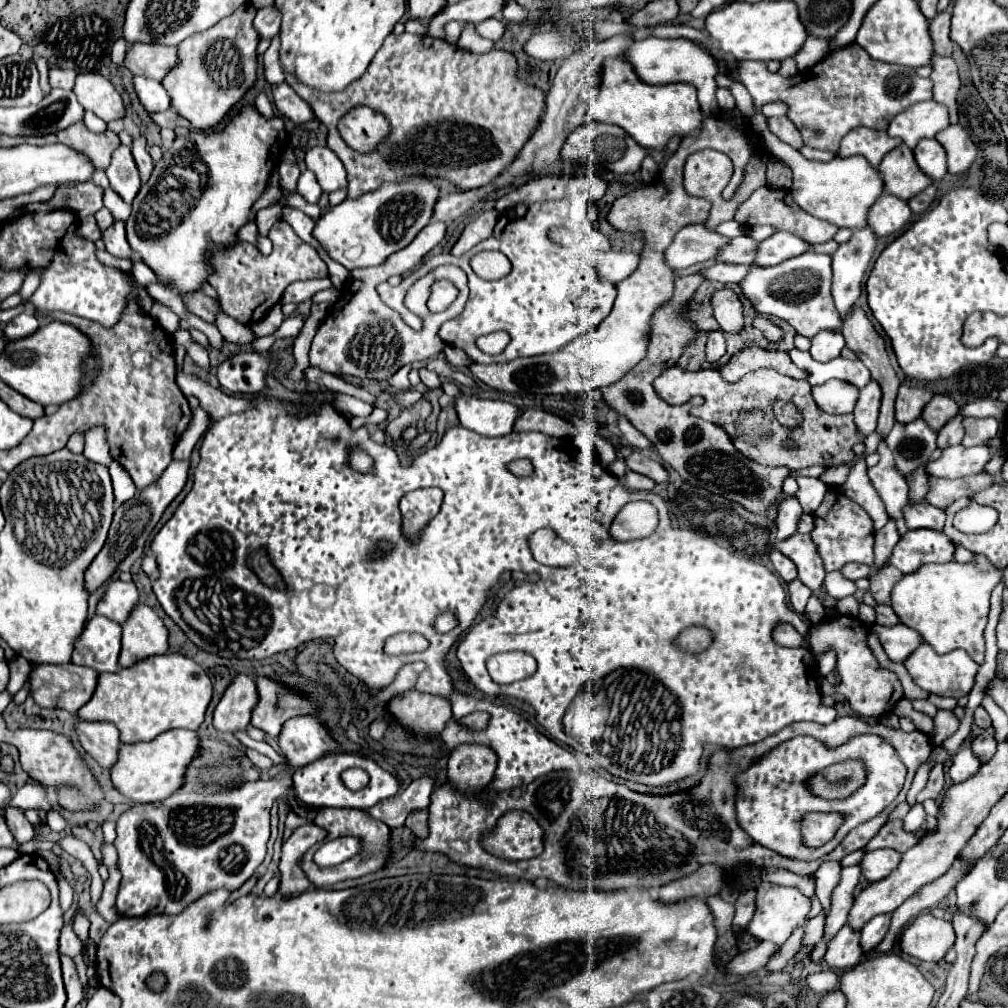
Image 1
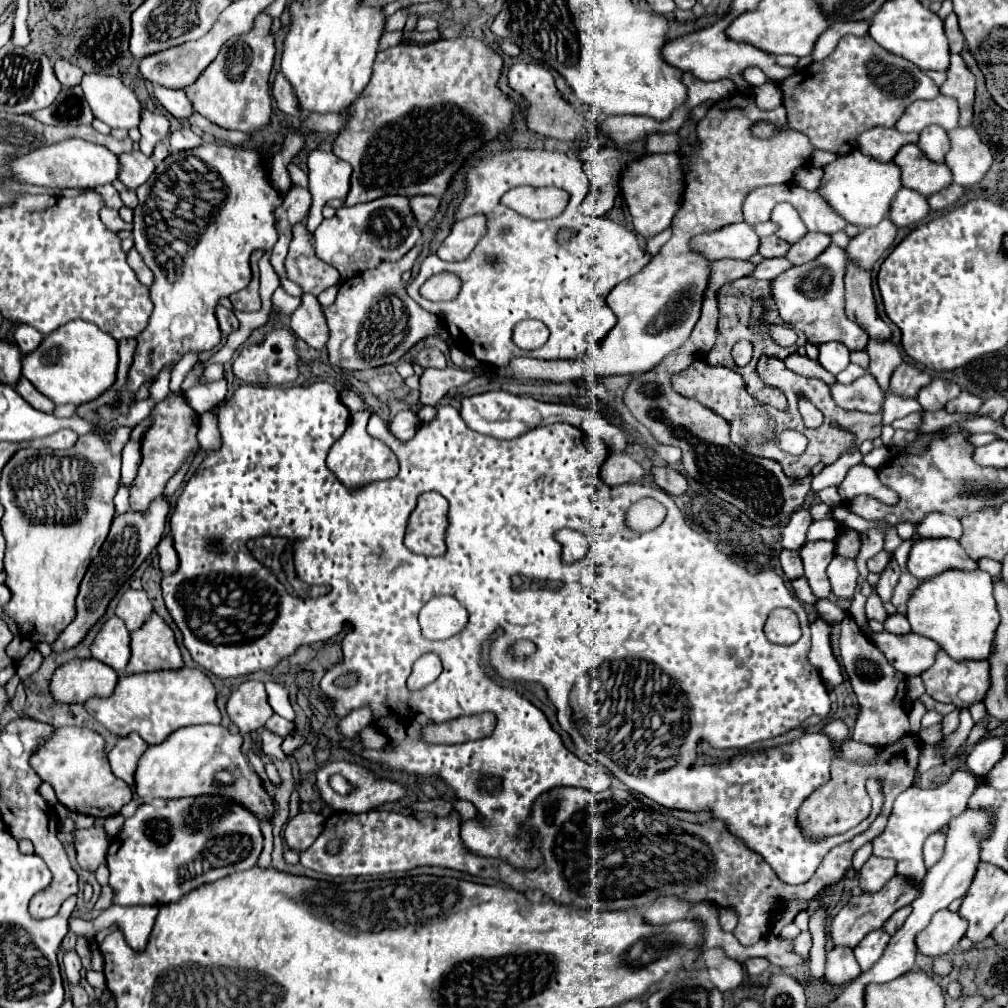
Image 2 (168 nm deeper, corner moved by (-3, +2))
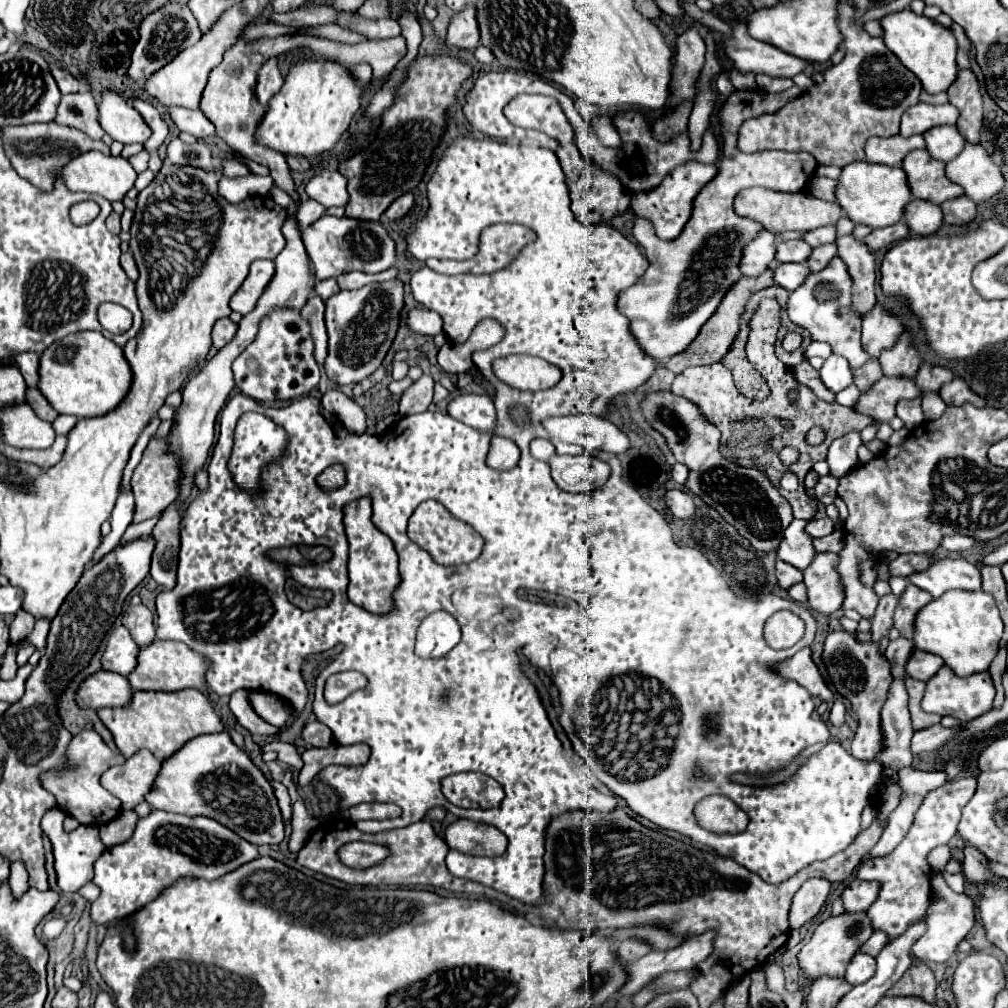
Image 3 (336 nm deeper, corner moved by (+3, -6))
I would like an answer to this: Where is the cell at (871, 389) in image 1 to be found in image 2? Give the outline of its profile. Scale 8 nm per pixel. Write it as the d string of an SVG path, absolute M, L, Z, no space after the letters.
M870 340L866 346L866 352L870 354L868 372L876 378L884 394L888 394L892 370L896 370L896 366L900 366L902 362L898 348L890 340Z

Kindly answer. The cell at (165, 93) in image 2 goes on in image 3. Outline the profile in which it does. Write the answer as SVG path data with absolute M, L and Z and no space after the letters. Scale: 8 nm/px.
M170 108L170 118L174 124L198 140L212 138L216 134L216 128L210 124L210 120L200 110L188 110L188 108Z

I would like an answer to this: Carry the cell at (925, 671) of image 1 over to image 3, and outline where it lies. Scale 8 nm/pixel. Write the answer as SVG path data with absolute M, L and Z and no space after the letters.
M942 666L938 670L938 674L934 674L928 680L926 694L924 694L924 700L922 700L922 708L926 712L932 712L932 714L952 716L952 718L960 720L962 724L966 724L966 722L970 722L970 720L992 710L994 694L996 694L996 688L994 688L988 672L976 672L976 674L970 674L970 676L956 676L948 666Z

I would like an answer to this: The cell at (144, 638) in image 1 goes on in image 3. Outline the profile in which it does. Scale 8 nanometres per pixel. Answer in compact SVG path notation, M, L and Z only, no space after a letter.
M156 640L150 646L140 650L138 666L128 676L128 680L134 690L164 690L164 692L176 692L184 688L204 690L208 668L210 668L210 658L190 650L186 644L170 642L170 640Z

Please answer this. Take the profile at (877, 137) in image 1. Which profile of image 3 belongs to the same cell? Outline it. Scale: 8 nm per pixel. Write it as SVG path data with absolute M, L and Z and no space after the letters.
M920 134L902 138L890 136L890 138L870 138L866 142L866 158L874 164L886 164L886 166L900 166L908 152L916 148L926 148L926 142Z

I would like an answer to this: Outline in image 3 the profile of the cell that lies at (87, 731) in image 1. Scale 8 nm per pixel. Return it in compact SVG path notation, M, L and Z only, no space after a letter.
M140 750L122 766L106 770L100 780L102 786L122 802L122 808L134 810L152 790L160 768L162 762L158 762L154 754L150 754L148 750Z

